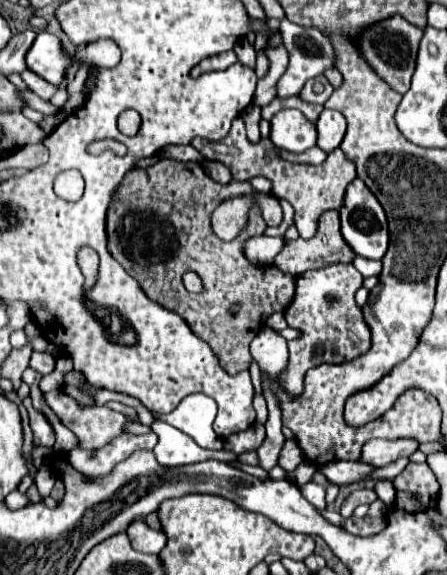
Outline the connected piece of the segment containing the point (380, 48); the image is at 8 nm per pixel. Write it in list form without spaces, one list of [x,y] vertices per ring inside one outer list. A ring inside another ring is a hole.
[[[393,16],[393,18],[387,18],[387,20],[371,26],[369,30],[365,30],[363,36],[361,36],[361,40],[359,40],[359,48],[363,52],[363,58],[399,94],[405,94],[409,90],[409,86],[411,86],[411,76],[415,72],[417,46],[419,46],[421,34],[423,34],[421,28],[409,24],[405,18]]]

